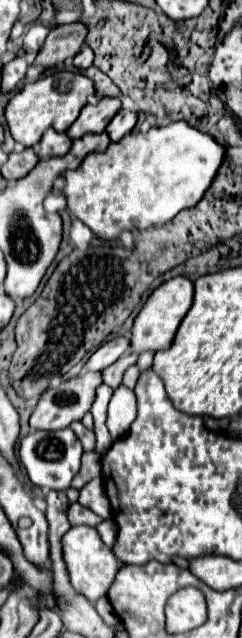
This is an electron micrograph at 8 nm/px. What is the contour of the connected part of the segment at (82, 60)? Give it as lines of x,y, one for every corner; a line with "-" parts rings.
83,46
81,52
73,58
73,64
75,64
75,68
79,68
79,70
87,70
87,68
93,64
93,52
91,52
91,48

